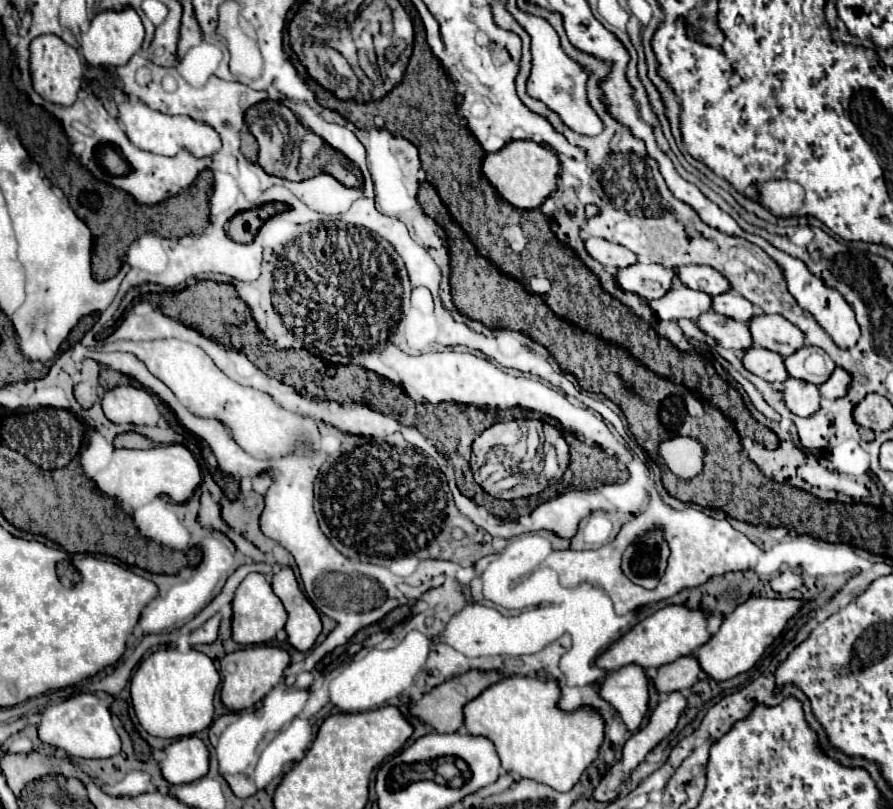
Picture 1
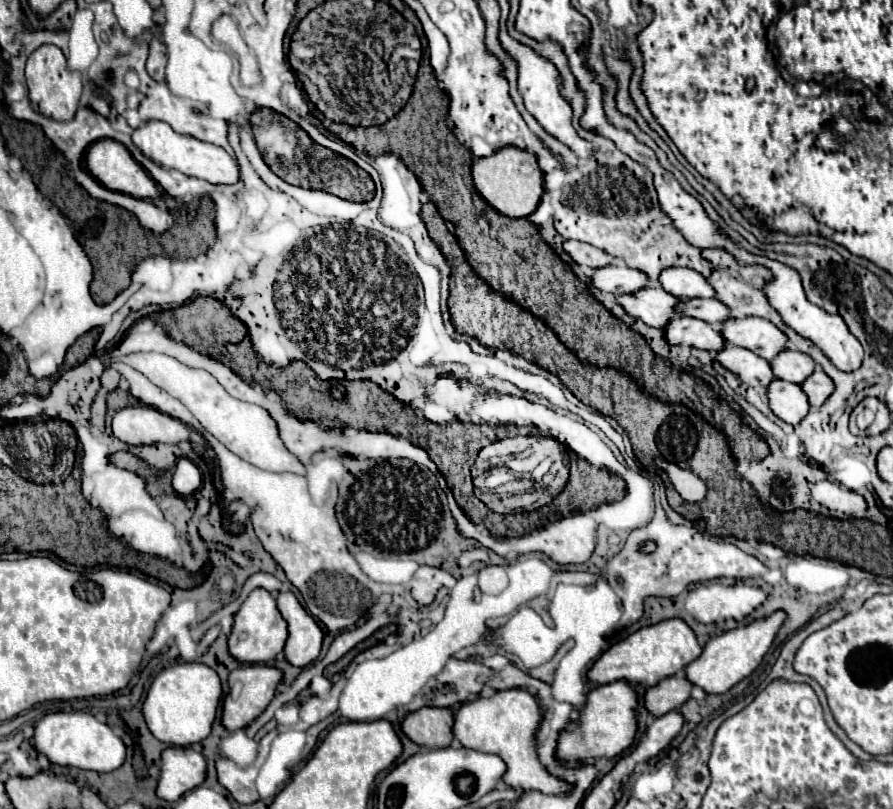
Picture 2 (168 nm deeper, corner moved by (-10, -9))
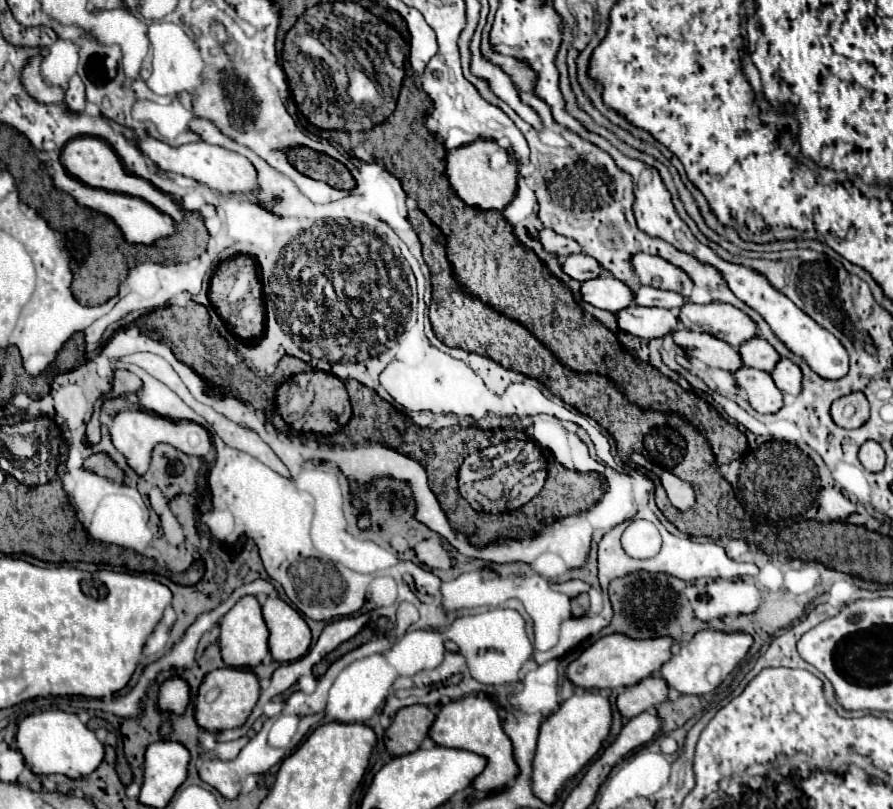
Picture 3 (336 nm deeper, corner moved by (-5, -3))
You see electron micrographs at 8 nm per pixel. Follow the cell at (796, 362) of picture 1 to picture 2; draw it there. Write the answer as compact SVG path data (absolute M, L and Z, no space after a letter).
M782 351L778 359L772 359L770 365L774 367L774 375L778 379L802 385L816 369L816 361L800 351Z

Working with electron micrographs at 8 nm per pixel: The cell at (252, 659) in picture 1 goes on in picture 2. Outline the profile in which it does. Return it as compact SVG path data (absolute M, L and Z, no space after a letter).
M240 665L234 669L228 677L230 693L224 699L222 705L222 723L228 731L236 731L242 727L248 727L258 715L264 713L264 709L270 705L270 701L276 695L276 687L282 681L284 673L270 665Z

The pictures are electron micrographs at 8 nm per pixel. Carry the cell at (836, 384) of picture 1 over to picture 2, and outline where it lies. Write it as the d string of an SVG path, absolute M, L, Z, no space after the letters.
M818 369L814 375L810 375L810 379L806 379L806 383L802 383L802 389L806 395L810 395L810 405L820 407L834 393L834 381L822 369Z

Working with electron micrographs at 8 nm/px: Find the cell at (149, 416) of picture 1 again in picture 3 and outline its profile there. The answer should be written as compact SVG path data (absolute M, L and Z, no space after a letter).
M123 411L123 413L117 413L113 417L111 441L113 441L115 449L125 455L127 465L139 477L143 477L147 473L149 461L151 461L151 451L157 443L175 445L179 451L183 451L187 455L195 455L195 457L205 457L213 447L211 433L205 427L201 427L197 423L191 423L191 421L171 421L171 419L165 419L165 417L149 413L149 411Z

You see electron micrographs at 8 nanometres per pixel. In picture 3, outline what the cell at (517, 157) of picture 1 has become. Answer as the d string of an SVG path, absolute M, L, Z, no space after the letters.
M483 139L473 141L469 145L447 151L445 161L447 161L445 175L449 179L449 185L453 187L455 195L467 205L501 211L513 199L517 189L517 169L513 157L495 143Z

